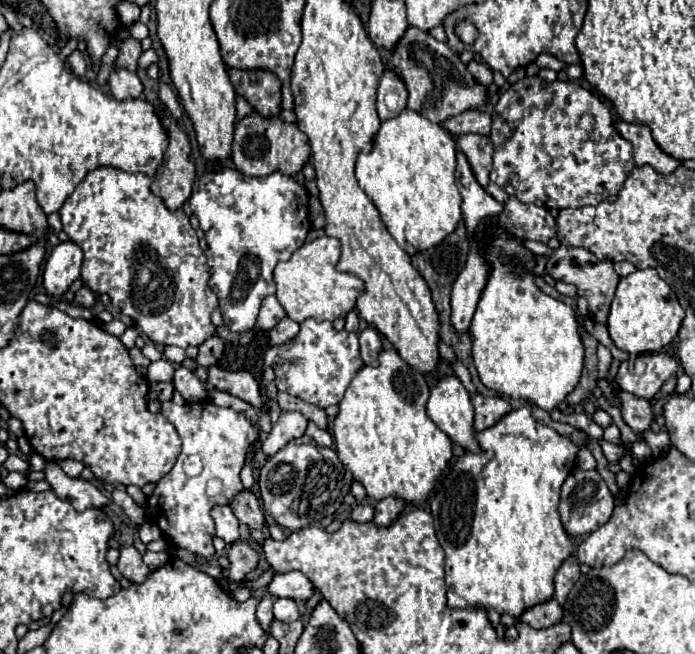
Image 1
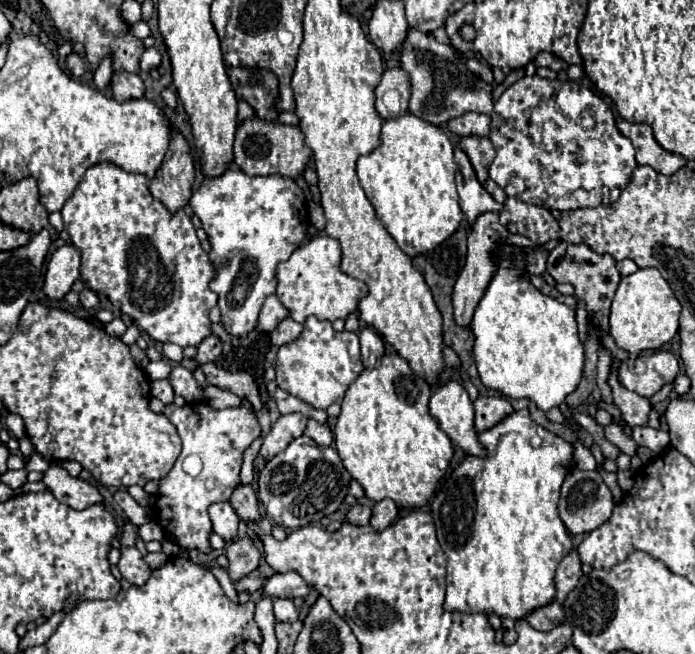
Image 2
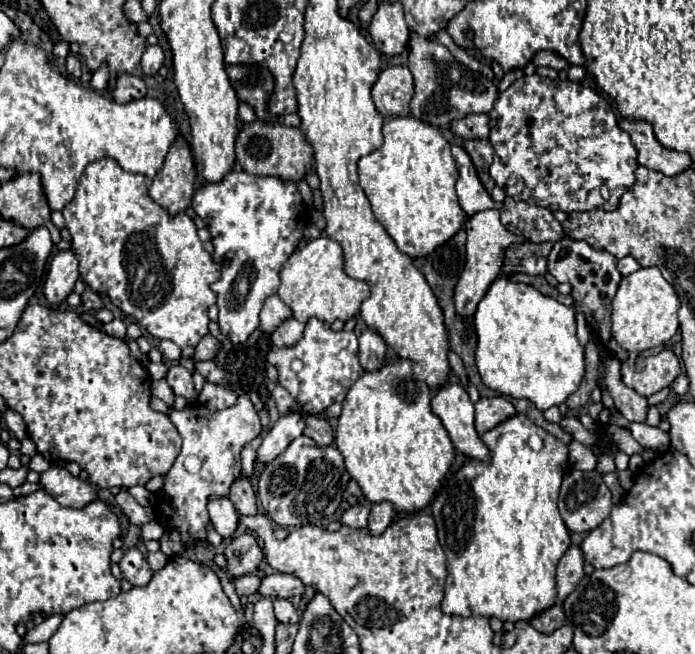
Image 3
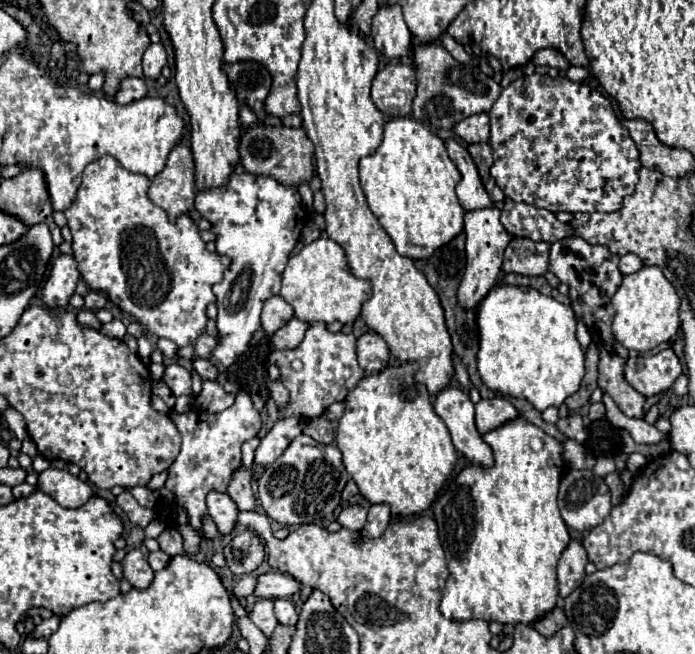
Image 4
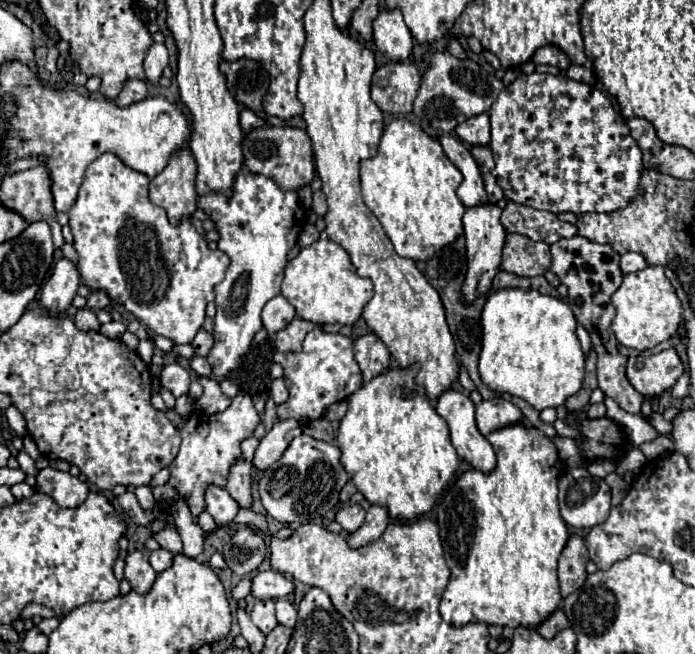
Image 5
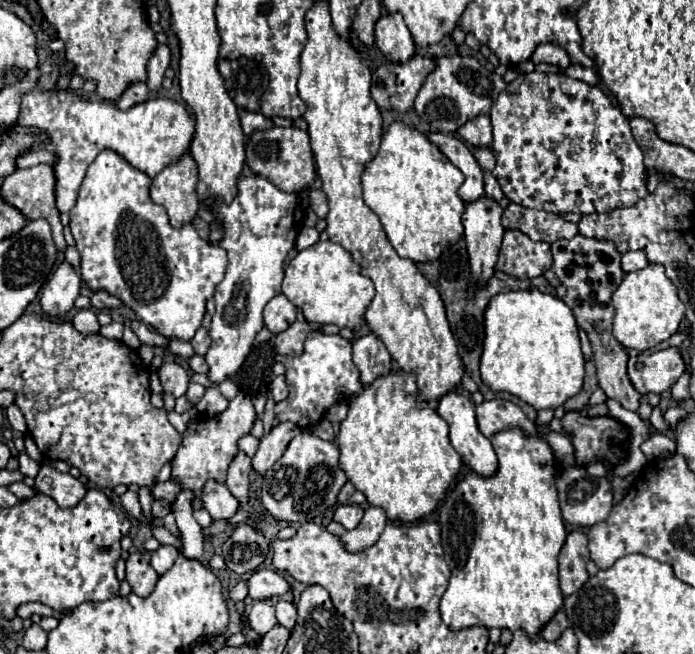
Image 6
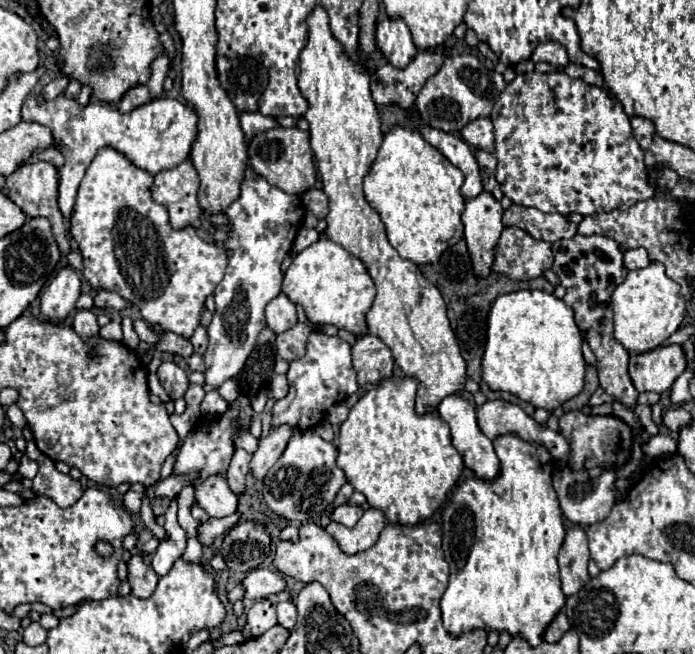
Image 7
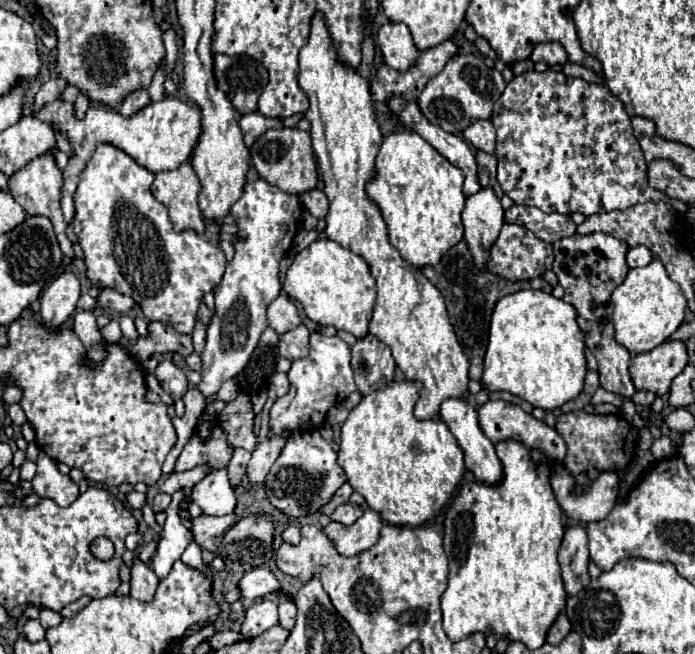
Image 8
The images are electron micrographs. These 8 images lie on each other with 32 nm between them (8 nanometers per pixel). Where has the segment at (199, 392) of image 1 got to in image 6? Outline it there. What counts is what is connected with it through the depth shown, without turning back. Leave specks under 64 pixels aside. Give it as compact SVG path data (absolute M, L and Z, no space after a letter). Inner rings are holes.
M164 362L158 370L158 376L160 376L160 382L164 386L164 390L176 398L184 396L186 390L188 390L188 382L190 382L190 376L188 372L178 366L176 362Z

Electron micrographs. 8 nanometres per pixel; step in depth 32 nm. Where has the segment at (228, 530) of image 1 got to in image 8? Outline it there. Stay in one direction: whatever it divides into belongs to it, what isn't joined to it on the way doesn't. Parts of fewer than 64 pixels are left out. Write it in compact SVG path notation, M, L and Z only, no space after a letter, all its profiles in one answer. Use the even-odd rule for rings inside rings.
M226 468L210 470L204 480L200 480L190 494L192 502L196 502L204 514L210 516L224 516L232 514L236 508L236 498L234 490L228 482Z

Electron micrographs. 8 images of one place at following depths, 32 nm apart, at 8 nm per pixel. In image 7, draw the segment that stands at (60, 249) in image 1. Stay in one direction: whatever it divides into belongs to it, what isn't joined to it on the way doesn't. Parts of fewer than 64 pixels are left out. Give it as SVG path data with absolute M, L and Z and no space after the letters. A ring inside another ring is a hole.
M62 268L56 278L42 290L40 312L52 322L60 324L74 310L80 296L80 278L72 268Z

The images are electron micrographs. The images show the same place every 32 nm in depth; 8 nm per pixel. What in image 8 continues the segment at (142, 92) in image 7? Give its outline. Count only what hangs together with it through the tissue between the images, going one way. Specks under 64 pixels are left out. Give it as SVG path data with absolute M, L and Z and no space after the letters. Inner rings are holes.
M136 90L136 92L132 92L130 96L126 96L126 100L120 104L118 112L120 112L122 116L134 116L140 108L144 108L144 106L148 106L148 104L150 104L148 92L146 92L146 90Z

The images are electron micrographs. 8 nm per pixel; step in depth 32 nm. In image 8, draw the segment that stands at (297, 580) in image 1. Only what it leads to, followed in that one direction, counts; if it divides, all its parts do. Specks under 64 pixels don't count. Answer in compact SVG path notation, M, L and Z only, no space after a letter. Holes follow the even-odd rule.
M254 568L254 570L246 572L244 578L238 580L240 596L244 596L248 600L258 600L260 596L274 594L274 592L278 592L278 588L280 588L280 582L266 568Z

